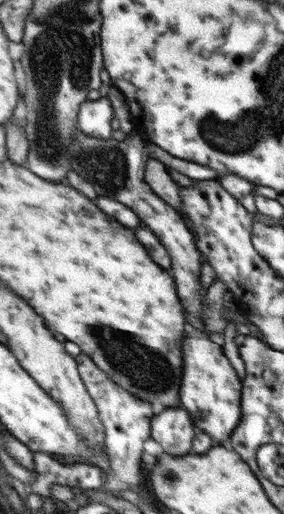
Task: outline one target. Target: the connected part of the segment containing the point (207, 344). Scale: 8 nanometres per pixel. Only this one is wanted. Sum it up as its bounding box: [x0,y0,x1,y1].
[183,332,241,440]

